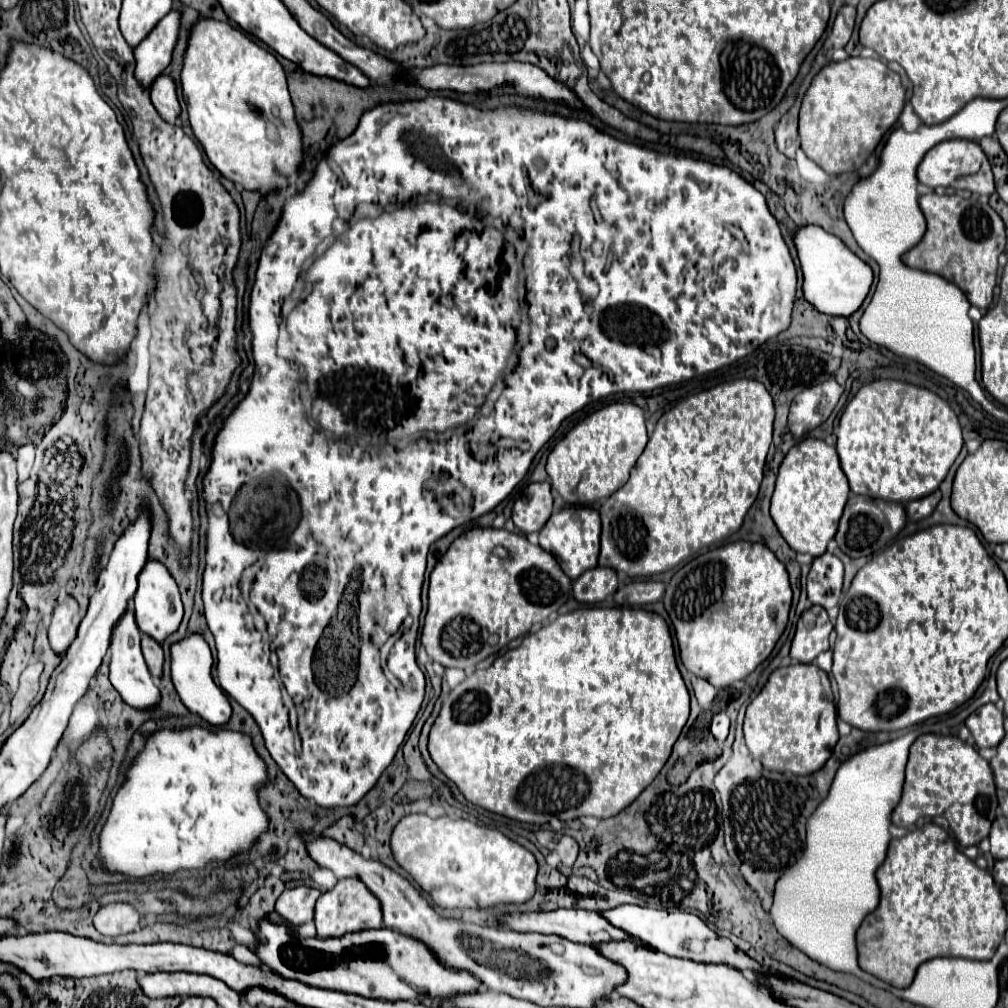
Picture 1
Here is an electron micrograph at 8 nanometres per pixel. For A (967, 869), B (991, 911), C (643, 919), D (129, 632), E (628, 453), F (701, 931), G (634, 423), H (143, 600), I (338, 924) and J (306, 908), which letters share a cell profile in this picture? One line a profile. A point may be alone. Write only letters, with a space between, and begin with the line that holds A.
A B
C F
D
E G
H
I
J

